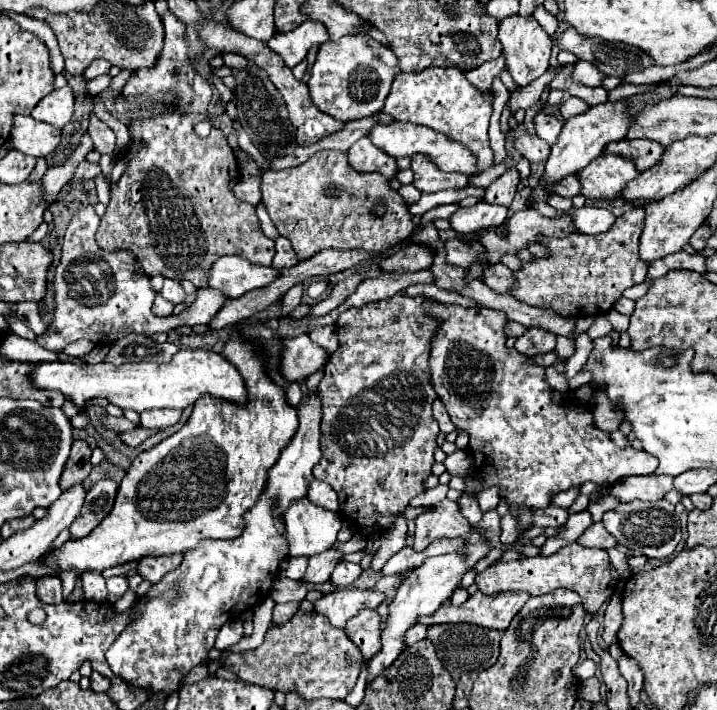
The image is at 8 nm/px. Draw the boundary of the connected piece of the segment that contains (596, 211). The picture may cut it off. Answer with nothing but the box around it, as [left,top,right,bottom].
[534,202,614,234]

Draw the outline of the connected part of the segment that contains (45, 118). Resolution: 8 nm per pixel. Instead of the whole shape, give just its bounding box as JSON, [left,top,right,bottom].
[32,84,74,128]

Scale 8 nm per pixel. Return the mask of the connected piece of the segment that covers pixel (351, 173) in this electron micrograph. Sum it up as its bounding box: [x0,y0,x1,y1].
[262,150,414,260]

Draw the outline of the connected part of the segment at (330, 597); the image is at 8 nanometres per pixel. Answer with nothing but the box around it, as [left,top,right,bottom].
[314,590,384,628]

